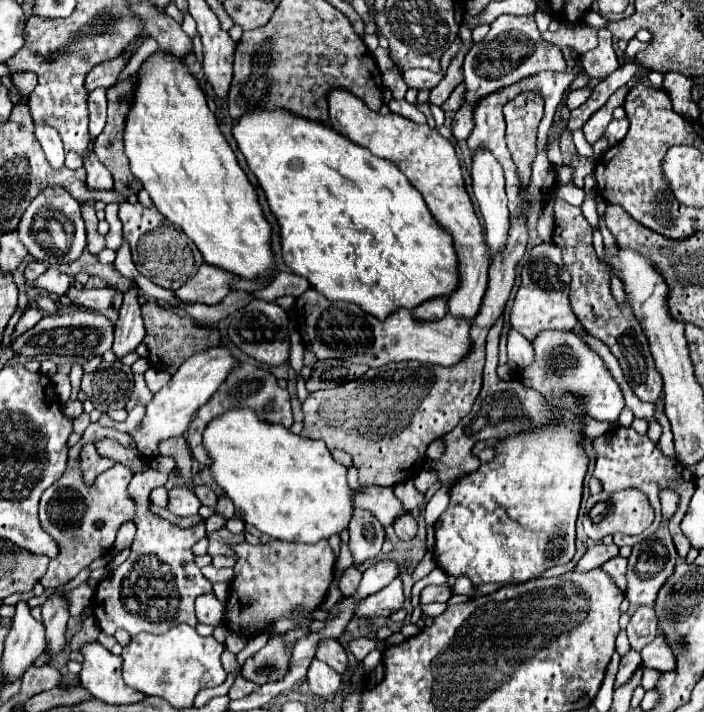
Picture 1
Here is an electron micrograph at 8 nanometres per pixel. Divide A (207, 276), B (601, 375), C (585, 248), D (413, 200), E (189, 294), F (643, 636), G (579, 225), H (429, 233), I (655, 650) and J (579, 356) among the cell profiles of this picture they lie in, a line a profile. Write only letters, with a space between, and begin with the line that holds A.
A E
B J
C G
D H
F
I

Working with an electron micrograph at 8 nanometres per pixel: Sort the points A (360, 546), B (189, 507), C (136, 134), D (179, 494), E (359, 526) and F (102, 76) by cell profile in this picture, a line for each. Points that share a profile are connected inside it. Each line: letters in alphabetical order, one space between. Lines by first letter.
A E
B D
C
F

